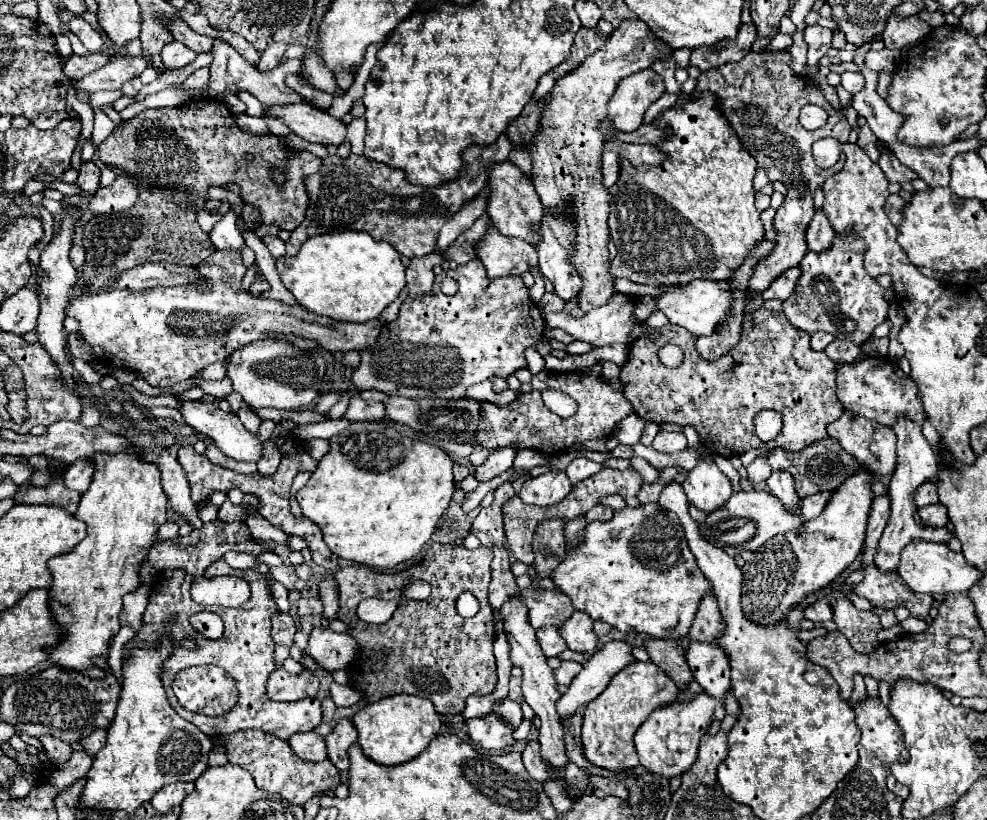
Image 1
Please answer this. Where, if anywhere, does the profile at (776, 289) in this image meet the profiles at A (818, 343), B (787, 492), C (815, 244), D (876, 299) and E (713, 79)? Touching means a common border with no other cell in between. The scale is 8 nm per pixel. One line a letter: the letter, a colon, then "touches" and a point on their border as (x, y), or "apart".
A: apart
B: apart
C: apart
D: touches (795, 284)
E: touches (779, 275)

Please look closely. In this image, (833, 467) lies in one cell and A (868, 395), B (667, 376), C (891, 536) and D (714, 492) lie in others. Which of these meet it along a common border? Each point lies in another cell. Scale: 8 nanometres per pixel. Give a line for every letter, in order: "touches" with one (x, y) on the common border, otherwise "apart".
A: apart
B: touches (798, 449)
C: apart
D: apart

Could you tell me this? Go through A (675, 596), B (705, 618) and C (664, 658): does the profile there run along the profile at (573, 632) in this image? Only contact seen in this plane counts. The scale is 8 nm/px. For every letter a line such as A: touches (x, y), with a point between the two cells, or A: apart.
A: touches (586, 614)
B: apart
C: apart

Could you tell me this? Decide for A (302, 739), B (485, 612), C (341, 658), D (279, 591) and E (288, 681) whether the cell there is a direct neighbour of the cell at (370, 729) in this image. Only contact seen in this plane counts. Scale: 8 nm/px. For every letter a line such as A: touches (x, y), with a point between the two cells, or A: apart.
A: apart
B: touches (410, 694)
C: apart
D: apart
E: apart

